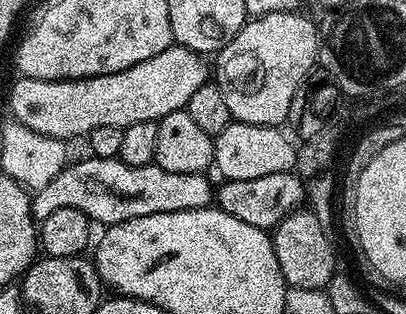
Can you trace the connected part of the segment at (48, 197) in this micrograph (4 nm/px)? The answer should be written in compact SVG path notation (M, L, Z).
M89 155L88 160L80 160L69 163L61 167L60 172L50 178L46 186L35 189L32 201L33 221L39 222L50 218L54 210L63 208L73 208L82 210L89 220L100 226L126 222L130 218L138 218L146 214L166 214L167 212L181 212L182 210L198 210L207 208L214 200L214 184L211 184L205 173L195 172L194 174L174 174L170 170L162 170L156 163L150 163L146 166L130 166L123 164L120 159L103 160L94 155Z

